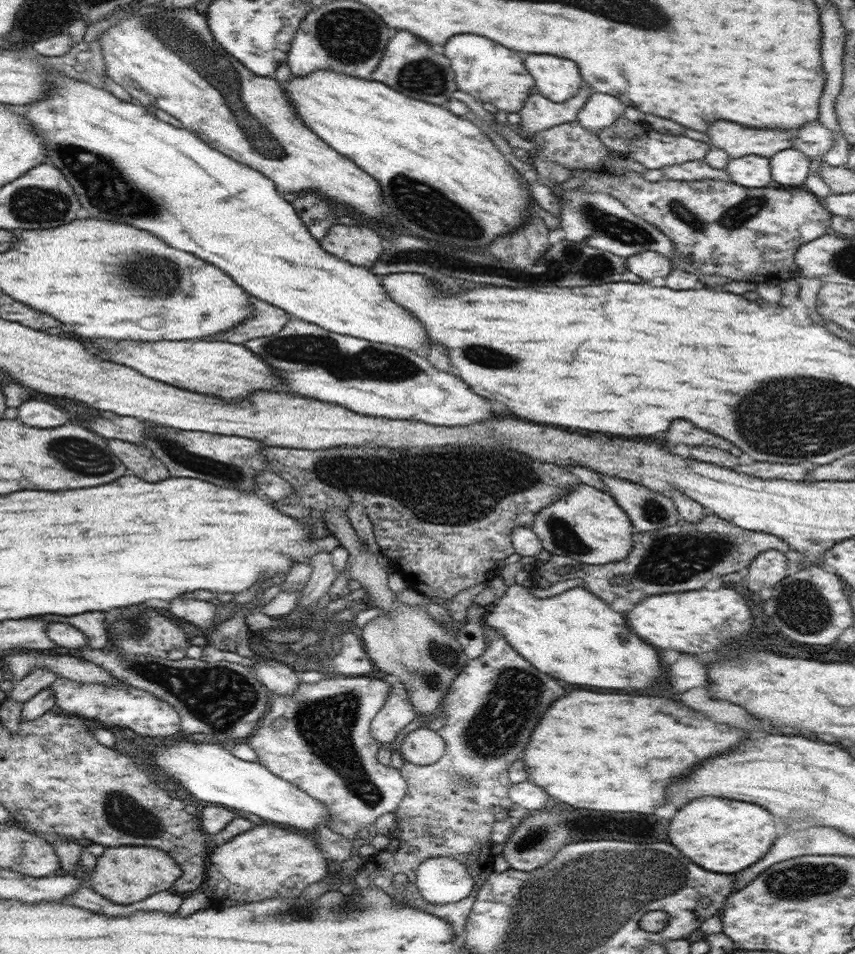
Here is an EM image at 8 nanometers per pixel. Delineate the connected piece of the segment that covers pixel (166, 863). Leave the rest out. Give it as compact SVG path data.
M118 846L108 848L94 868L94 876L90 880L90 886L102 894L104 898L116 902L116 904L132 904L138 900L144 900L160 890L168 890L174 886L174 880L180 876L178 864L162 850L158 848L134 848L134 846Z

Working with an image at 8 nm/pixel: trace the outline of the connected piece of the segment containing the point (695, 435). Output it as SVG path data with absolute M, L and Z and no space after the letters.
M676 420L672 424L672 428L668 430L668 440L672 444L687 444L690 446L708 446L716 447L720 450L730 452L734 456L744 457L744 452L742 452L735 444L712 434L712 432L706 432L694 424L690 424L688 420Z

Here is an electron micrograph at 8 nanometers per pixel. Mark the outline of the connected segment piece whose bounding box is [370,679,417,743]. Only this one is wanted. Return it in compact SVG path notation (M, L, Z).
M391 679L390 687L390 696L370 725L372 738L380 743L394 742L402 728L408 726L417 715L404 684L400 680Z

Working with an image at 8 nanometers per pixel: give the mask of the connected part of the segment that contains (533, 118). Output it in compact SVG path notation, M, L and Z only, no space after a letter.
M583 84L576 96L562 103L551 102L540 93L528 95L524 107L518 112L519 124L522 124L522 137L577 120L578 112L590 97L590 92L587 91L589 87Z

